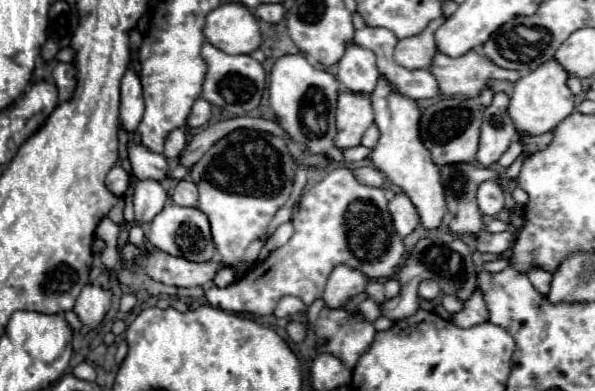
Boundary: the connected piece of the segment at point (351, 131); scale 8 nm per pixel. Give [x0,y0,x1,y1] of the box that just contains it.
[333,93,373,149]

